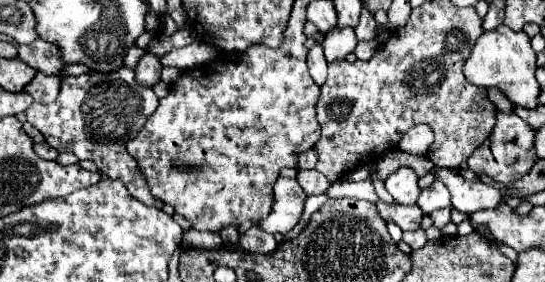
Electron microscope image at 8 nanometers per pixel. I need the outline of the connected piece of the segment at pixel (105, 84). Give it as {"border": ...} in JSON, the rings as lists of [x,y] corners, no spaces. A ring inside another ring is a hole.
{"border":[[[121,67],[109,73],[61,79],[59,97],[49,105],[33,103],[27,109],[27,121],[43,133],[45,141],[53,149],[69,151],[79,159],[93,161],[101,173],[111,179],[119,179],[125,185],[135,185],[135,191],[141,191],[139,183],[143,181],[143,193],[147,195],[149,183],[139,169],[137,159],[127,153],[125,143],[137,135],[137,131],[147,121],[147,115],[155,111],[157,101],[159,99],[153,89],[139,85],[135,81],[135,73],[127,67]],[[113,121],[115,125],[109,125]]]}

